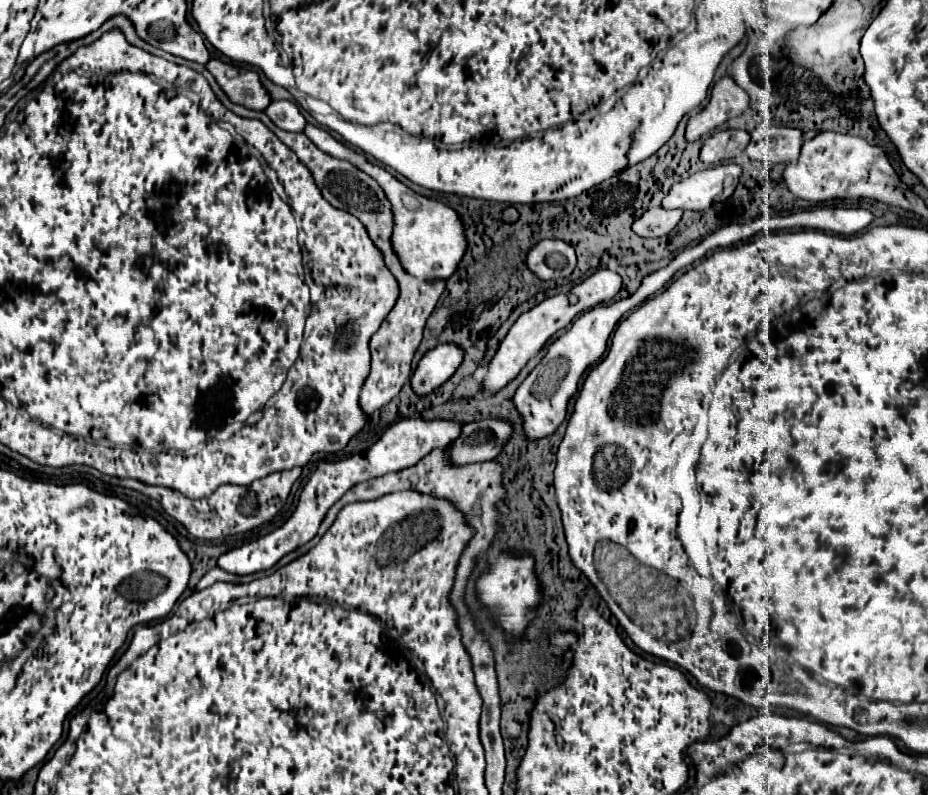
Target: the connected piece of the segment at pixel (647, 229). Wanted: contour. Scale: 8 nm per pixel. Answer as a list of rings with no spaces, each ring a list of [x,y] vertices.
[[[650,208],[646,210],[632,226],[632,230],[642,238],[668,236],[674,226],[680,222],[684,210],[666,210],[666,208]]]

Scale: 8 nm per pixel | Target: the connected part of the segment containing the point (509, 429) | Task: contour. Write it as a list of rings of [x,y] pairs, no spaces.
[[[488,418],[488,420],[464,424],[462,436],[450,444],[452,462],[468,464],[468,462],[494,460],[502,452],[512,432],[514,432],[512,422],[502,418]]]

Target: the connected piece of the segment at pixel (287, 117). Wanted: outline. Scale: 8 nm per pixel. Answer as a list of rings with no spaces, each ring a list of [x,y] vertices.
[[[288,100],[272,102],[264,112],[282,130],[302,132],[306,128],[306,118],[302,116],[302,112],[298,112],[298,106],[294,102],[288,102]]]

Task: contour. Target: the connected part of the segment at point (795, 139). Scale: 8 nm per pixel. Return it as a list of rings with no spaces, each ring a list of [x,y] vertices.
[[[772,120],[762,122],[754,132],[752,140],[746,146],[744,154],[750,160],[766,164],[790,164],[800,156],[802,132],[788,126],[776,126]]]

